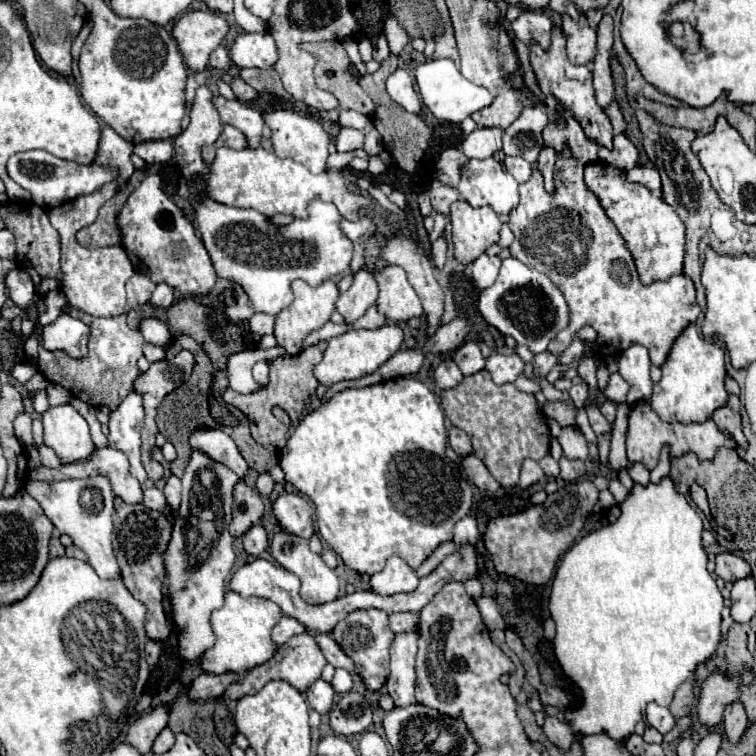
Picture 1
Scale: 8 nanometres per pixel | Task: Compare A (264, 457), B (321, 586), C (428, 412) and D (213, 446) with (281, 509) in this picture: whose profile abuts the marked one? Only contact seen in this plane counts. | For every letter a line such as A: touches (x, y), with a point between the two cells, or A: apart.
A: apart
B: touches (292, 533)
C: touches (313, 508)
D: apart

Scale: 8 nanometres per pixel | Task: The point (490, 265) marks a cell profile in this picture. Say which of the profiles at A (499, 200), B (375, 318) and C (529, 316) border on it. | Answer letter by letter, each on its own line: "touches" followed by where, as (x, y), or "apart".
A: apart
B: apart
C: touches (494, 280)

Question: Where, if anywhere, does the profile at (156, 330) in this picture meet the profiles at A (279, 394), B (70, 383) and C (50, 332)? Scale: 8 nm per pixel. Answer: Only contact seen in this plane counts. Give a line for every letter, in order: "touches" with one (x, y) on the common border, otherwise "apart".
A: apart
B: touches (141, 334)
C: apart

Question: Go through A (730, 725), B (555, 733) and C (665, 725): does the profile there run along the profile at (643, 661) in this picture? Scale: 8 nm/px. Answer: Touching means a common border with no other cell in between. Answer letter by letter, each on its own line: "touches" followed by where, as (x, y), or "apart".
A: apart
B: touches (569, 725)
C: touches (648, 704)

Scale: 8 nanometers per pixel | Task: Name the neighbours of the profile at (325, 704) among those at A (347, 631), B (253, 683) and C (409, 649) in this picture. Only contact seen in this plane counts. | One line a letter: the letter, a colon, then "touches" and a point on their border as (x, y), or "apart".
A: apart
B: touches (312, 684)
C: apart

